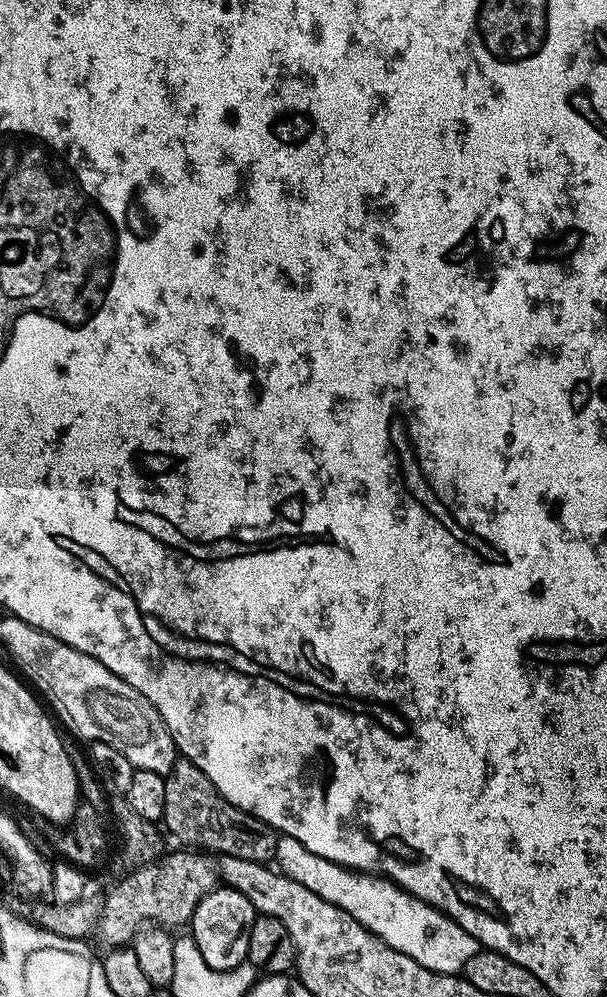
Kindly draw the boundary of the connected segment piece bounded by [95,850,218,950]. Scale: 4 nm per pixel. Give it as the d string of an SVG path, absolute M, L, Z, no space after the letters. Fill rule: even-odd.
M180 850L160 857L153 864L129 871L125 880L120 880L112 888L112 893L102 900L100 919L95 935L105 945L105 949L123 948L131 945L136 933L145 926L159 926L164 930L175 930L179 924L187 925L194 910L206 894L210 894L218 884L218 868L206 860L199 851Z

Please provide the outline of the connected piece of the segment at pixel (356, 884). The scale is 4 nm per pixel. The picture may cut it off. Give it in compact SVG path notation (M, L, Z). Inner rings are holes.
M281 835L276 842L276 859L279 871L294 878L294 882L302 882L306 890L314 890L318 898L326 898L334 906L346 910L366 930L370 930L382 942L386 942L394 950L414 958L426 970L455 973L458 964L448 960L444 952L440 952L444 940L452 940L458 936L458 929L438 908L431 908L424 900L410 895L399 888L394 881L379 874L369 874L355 868L344 868L341 864L330 862L302 846L298 838Z

